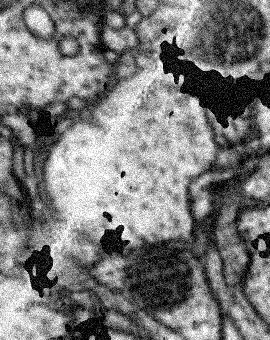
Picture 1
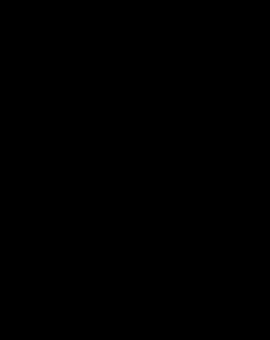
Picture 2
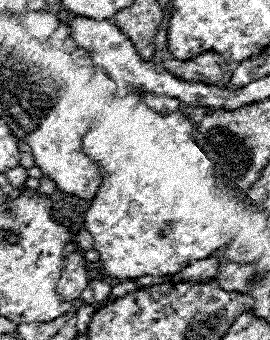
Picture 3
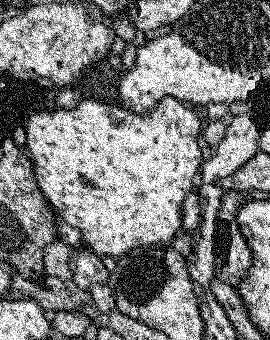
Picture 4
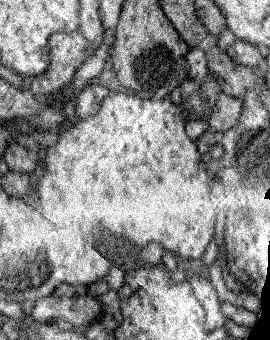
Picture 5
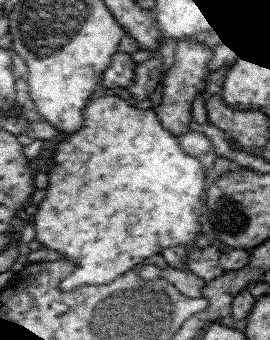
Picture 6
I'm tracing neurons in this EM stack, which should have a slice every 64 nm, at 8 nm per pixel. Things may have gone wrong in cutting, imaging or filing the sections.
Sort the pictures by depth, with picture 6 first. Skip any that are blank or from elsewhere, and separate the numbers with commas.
6, 5, 4, 3, 1

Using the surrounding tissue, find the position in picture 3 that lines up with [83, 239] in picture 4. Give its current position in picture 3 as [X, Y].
[218, 248]

